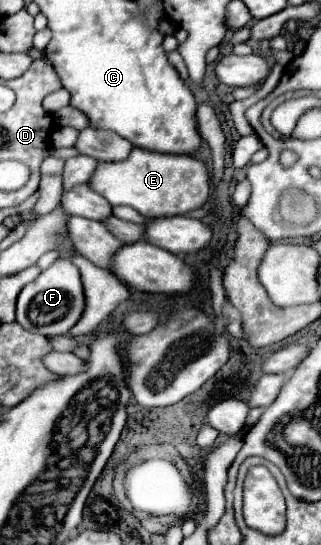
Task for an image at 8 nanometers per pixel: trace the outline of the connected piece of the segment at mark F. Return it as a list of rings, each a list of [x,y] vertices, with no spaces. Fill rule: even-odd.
[[[58,258],[50,268],[46,268],[34,282],[26,284],[18,294],[16,322],[24,330],[34,334],[62,336],[68,334],[70,328],[80,320],[82,312],[84,312],[84,290],[80,270],[72,262]]]

